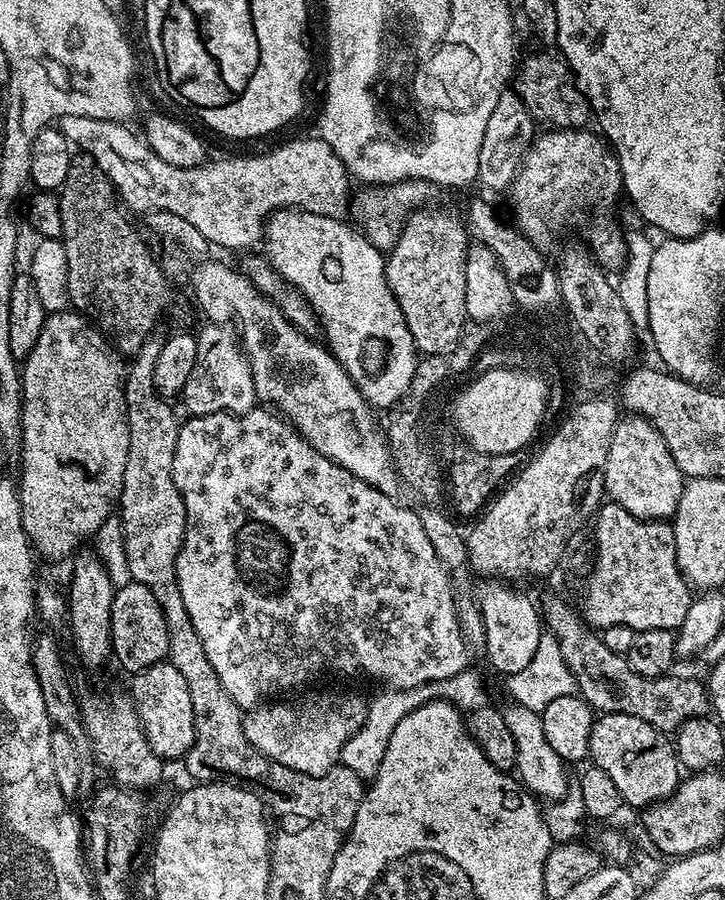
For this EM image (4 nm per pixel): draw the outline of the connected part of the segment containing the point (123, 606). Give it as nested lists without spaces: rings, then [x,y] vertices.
[[[135,582],[119,585],[112,593],[110,606],[110,630],[112,631],[112,656],[128,674],[146,670],[161,663],[168,654],[168,627],[158,606],[158,598]]]

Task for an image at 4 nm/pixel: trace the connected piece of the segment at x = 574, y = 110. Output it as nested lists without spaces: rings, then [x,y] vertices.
[[[540,50],[530,55],[524,62],[521,61],[514,76],[514,90],[522,98],[527,112],[531,114],[535,123],[544,122],[546,126],[555,128],[570,128],[573,130],[585,129],[592,120],[591,108],[580,88],[569,79],[571,69],[567,63],[555,53],[548,54]]]

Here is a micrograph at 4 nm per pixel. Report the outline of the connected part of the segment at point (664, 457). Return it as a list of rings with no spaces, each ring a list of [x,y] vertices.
[[[633,414],[624,417],[617,419],[616,429],[610,438],[604,467],[607,499],[643,520],[668,520],[674,516],[682,498],[686,477],[651,420]]]

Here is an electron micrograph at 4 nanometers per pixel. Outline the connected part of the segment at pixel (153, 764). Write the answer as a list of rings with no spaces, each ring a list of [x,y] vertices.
[[[127,691],[112,692],[108,697],[100,692],[92,692],[89,696],[81,695],[80,717],[93,758],[117,780],[115,783],[121,789],[152,788],[159,782],[165,765],[160,757],[154,754],[154,750],[150,750],[136,713],[136,706]]]

